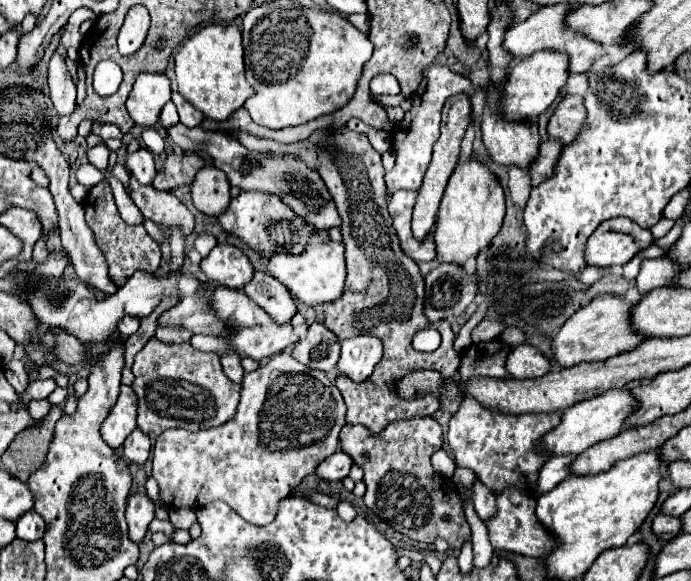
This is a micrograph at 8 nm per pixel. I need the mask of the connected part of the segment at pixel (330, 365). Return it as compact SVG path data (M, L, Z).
M312 322L306 338L298 340L292 356L306 364L308 368L316 368L322 372L330 372L336 368L340 358L340 342L324 324Z

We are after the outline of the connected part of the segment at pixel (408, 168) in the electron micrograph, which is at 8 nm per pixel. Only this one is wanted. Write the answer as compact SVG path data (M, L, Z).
M432 66L424 74L422 88L424 88L424 92L418 94L420 100L416 102L416 106L404 116L402 122L394 124L394 130L392 130L394 150L396 150L396 166L392 172L386 174L386 186L390 192L398 192L402 188L418 190L422 186L422 178L424 178L424 172L430 162L432 146L438 140L438 116L440 116L440 110L442 110L446 98L450 98L456 92L466 92L468 96L474 96L472 82L460 74L454 74L448 66Z

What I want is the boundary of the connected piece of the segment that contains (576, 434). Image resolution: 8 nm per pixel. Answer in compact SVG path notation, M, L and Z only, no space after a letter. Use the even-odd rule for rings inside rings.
M612 388L612 390L606 390L604 394L600 396L594 396L594 398L588 398L588 400L582 400L574 406L570 406L566 412L564 412L564 418L562 418L562 424L556 426L552 432L548 432L542 442L546 444L546 448L550 452L554 452L556 456L562 456L562 454L580 454L584 452L586 448L590 448L592 444L598 444L602 440L608 440L608 438L614 438L618 434L618 430L624 430L624 422L630 414L634 414L638 410L638 402L634 400L632 392L626 390L626 388Z

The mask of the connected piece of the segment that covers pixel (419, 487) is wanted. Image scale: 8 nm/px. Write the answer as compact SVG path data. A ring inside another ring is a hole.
M418 416L388 424L380 436L372 436L362 426L346 424L340 430L340 444L346 454L364 468L364 504L400 534L432 544L438 536L452 548L470 542L470 526L464 518L462 498L452 480L438 480L430 456L442 448L442 426L432 416Z

